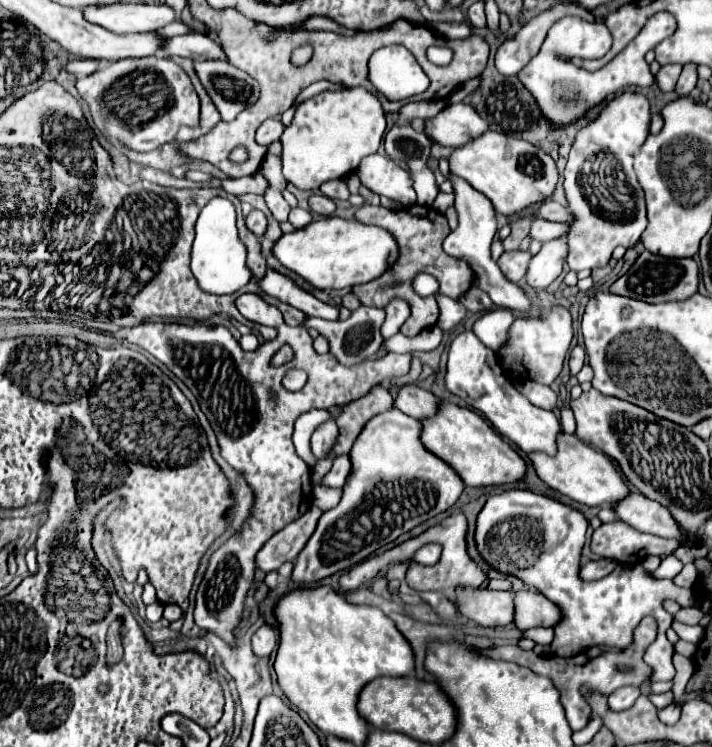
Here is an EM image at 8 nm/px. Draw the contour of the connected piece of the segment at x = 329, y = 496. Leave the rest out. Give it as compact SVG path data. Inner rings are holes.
M315 487L313 489L313 505L317 505L321 511L333 509L341 499L341 489L333 487Z

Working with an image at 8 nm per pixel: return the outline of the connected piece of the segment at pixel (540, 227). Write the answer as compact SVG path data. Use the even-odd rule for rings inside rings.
M537 217L532 223L530 236L542 243L565 236L569 231L568 223L550 222Z

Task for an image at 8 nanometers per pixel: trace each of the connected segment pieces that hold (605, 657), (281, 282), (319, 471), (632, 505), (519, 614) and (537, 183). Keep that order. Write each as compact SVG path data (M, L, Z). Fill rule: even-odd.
M647 617L647 619L643 619L637 625L637 631L633 635L633 645L627 647L627 649L623 649L623 651L607 651L603 647L591 647L591 649L581 651L579 655L573 655L573 657L557 657L557 655L553 655L553 657L539 657L533 651L525 651L521 647L489 647L489 649L485 649L485 655L487 657L493 657L493 659L503 659L503 661L513 661L513 663L525 665L531 671L553 679L555 687L561 693L561 703L565 707L567 721L569 721L569 725L571 725L573 731L579 731L579 729L583 729L593 719L591 707L585 703L583 695L579 693L579 687L583 683L587 683L587 685L595 687L597 691L601 691L605 695L611 695L615 689L619 689L623 685L641 687L645 681L651 679L651 667L647 667L641 657L643 657L645 649L655 641L655 637L657 637L657 623L655 623L655 619ZM619 665L629 665L631 667L631 673L617 671Z
M267 269L267 275L261 281L261 289L267 295L273 295L279 301L303 311L305 315L321 317L321 319L327 319L327 321L337 321L337 317L339 317L339 307L321 303L311 293L299 289L289 277L285 277L281 273L275 273L273 269Z
M377 383L375 387L371 387L371 391L367 395L363 395L363 397L359 397L359 399L343 405L341 407L341 415L335 419L337 427L339 427L337 441L335 441L331 453L313 467L313 483L317 485L319 479L331 469L335 457L347 455L351 451L351 445L355 443L359 431L363 429L363 425L371 417L375 417L377 413L383 413L383 411L387 411L391 407L393 407L391 393L381 383Z
M635 489L629 491L627 499L621 499L619 503L615 503L613 511L617 513L617 517L621 517L621 521L625 521L627 525L631 525L641 533L673 537L673 539L683 537L681 527L673 521L669 511Z
M535 591L515 593L515 625L521 631L531 627L553 627L559 619L559 607L555 607L545 595Z
M485 131L479 139L471 139L471 143L453 149L449 155L449 171L451 175L465 179L473 189L481 191L501 215L513 215L543 201L557 185L555 161L545 151L523 139L499 135L497 131Z

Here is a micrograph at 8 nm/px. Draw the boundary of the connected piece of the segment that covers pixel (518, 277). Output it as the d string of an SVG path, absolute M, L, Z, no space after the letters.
M505 251L497 265L499 269L503 271L503 275L515 283L515 285L521 285L523 283L523 277L527 273L527 265L529 265L529 259L531 259L531 253L529 251Z

